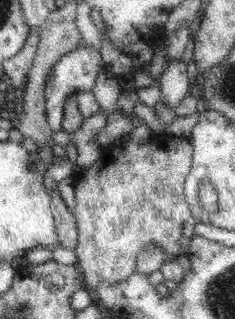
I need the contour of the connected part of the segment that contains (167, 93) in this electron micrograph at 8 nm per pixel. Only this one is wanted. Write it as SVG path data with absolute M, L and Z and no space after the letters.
M167 59L164 72L158 79L161 101L168 109L176 109L189 94L189 79L186 64L181 59Z

